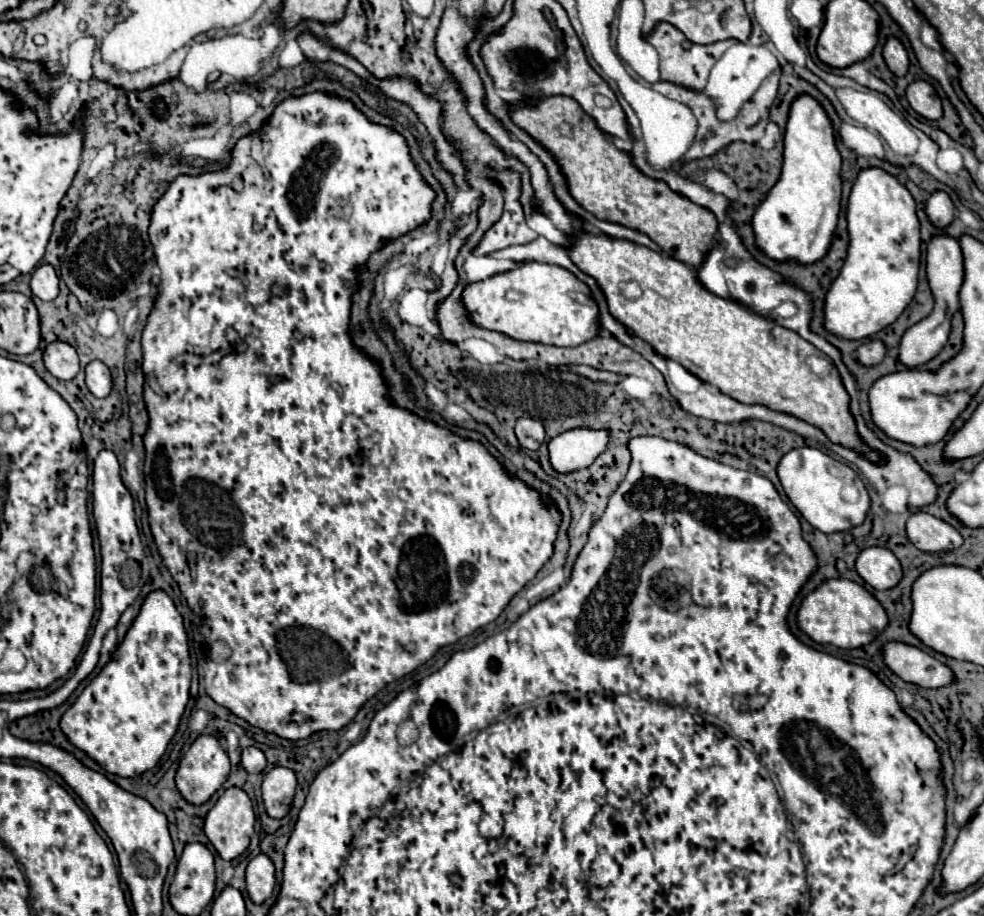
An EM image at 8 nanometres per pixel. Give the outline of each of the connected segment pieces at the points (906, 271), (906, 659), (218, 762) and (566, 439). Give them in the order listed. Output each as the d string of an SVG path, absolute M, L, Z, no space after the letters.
M882 168L860 170L848 198L846 218L850 246L840 274L826 292L824 328L844 340L864 340L890 326L914 298L920 268L920 224L912 194Z
M886 642L882 648L884 664L904 682L922 688L942 688L952 684L952 672L930 654L902 642Z
M202 734L194 740L194 744L186 752L186 756L180 760L180 766L176 772L176 788L180 790L180 794L186 802L200 806L224 784L228 774L230 774L230 760L228 760L226 752L222 750L220 742L214 736Z
M572 428L548 442L550 464L560 474L590 468L590 464L608 448L608 428Z

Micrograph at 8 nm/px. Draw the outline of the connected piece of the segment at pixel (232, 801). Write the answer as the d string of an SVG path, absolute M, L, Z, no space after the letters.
M228 788L206 814L204 834L208 836L210 844L216 848L216 852L220 854L222 860L234 860L248 848L250 838L254 834L254 822L256 822L256 816L254 816L248 794L242 788Z

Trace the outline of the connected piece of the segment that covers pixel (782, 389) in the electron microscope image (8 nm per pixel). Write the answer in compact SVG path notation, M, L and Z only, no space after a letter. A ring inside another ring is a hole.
M578 232L568 246L568 256L584 274L598 282L610 314L664 358L682 364L688 372L738 402L764 404L798 416L822 428L832 442L858 448L870 460L878 460L856 434L854 418L848 410L850 396L834 363L796 332L746 310L734 300L710 294L698 282L694 268L636 242ZM626 280L642 288L640 298L628 300L622 296L620 282Z

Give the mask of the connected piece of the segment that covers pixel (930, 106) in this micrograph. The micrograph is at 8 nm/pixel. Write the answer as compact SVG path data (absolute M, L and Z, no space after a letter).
M914 80L906 88L906 98L908 98L910 106L920 116L924 116L928 120L938 120L942 116L942 102L936 96L936 92L934 92L930 82L926 82L926 80Z

